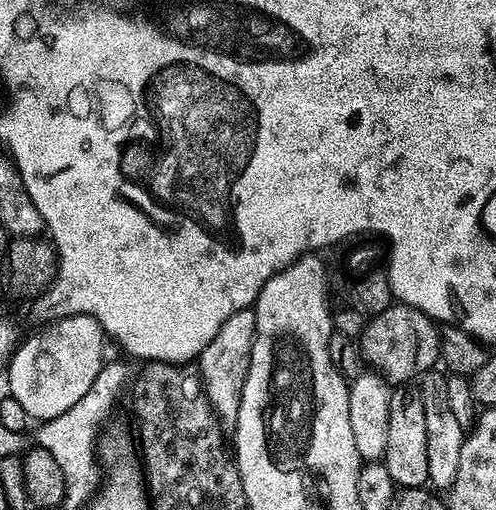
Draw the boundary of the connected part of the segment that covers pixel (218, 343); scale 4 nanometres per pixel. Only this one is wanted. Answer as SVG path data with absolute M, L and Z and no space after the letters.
M243 309L230 315L230 319L226 319L226 323L218 327L218 335L214 335L214 339L210 339L208 346L200 352L198 372L204 383L204 394L208 396L208 401L212 404L212 410L215 411L216 419L221 426L235 426L238 419L240 392L250 367L250 351L255 336L256 310Z

